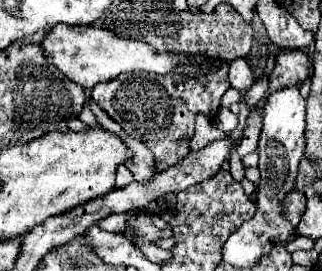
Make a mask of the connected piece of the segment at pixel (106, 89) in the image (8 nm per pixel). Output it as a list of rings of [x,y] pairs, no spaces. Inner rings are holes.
[[[215,60],[215,68],[197,78],[181,76],[179,72],[177,76],[119,76],[105,84],[97,84],[91,98],[117,124],[121,124],[131,138],[137,138],[155,154],[157,170],[163,172],[189,152],[189,140],[195,130],[195,114],[203,112],[207,116],[217,116],[221,96],[231,86],[227,70],[229,64]]]

